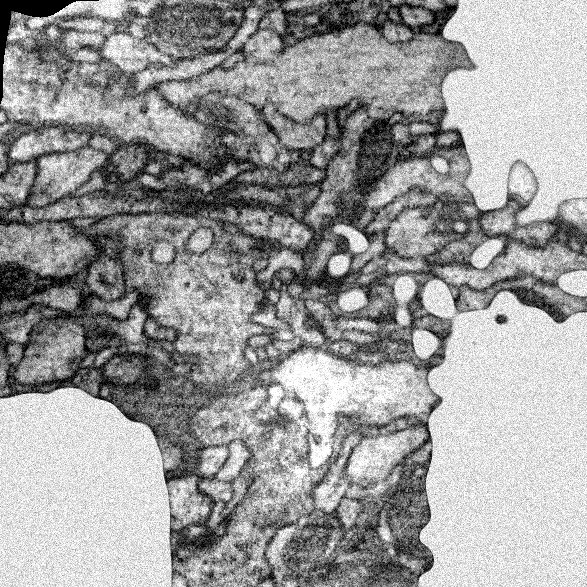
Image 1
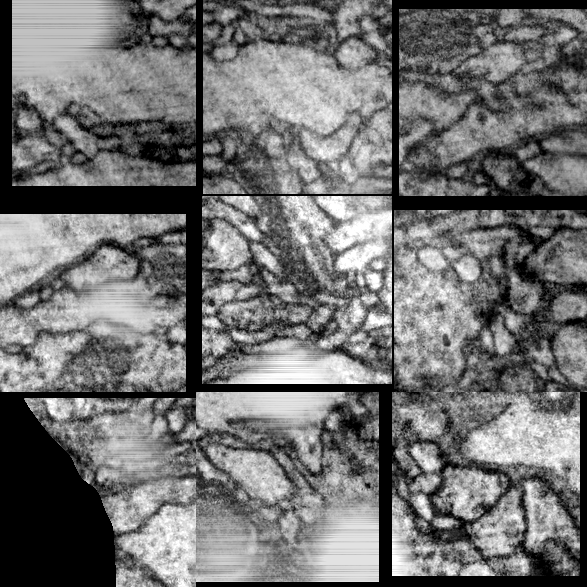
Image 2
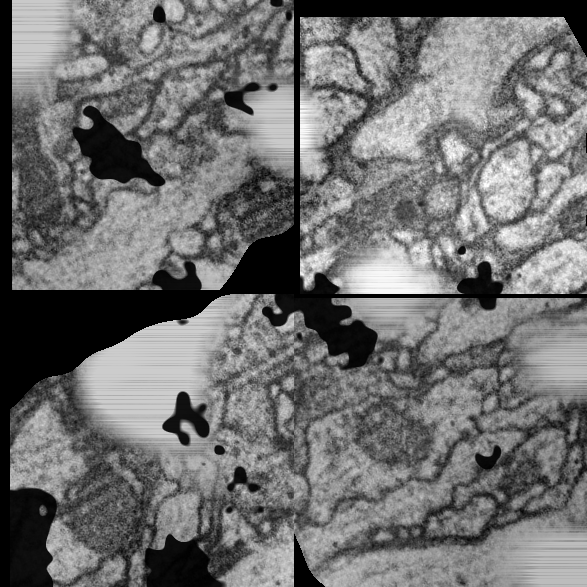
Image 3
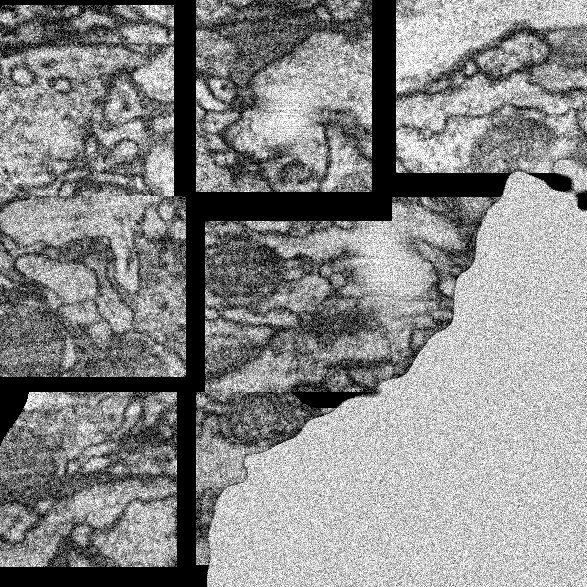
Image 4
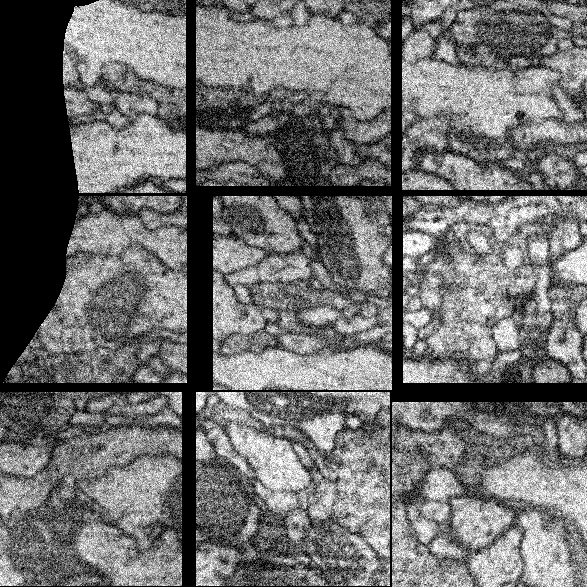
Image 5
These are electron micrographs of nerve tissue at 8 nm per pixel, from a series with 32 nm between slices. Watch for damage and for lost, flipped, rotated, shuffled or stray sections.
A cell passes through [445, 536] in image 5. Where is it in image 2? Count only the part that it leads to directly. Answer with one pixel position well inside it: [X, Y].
[441, 524]

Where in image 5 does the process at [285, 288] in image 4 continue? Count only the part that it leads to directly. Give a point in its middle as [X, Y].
[577, 66]

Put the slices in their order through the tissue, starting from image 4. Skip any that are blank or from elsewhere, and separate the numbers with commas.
4, 1, 2, 3, 5

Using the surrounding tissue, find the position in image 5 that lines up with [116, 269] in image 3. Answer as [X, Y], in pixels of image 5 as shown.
[333, 48]

